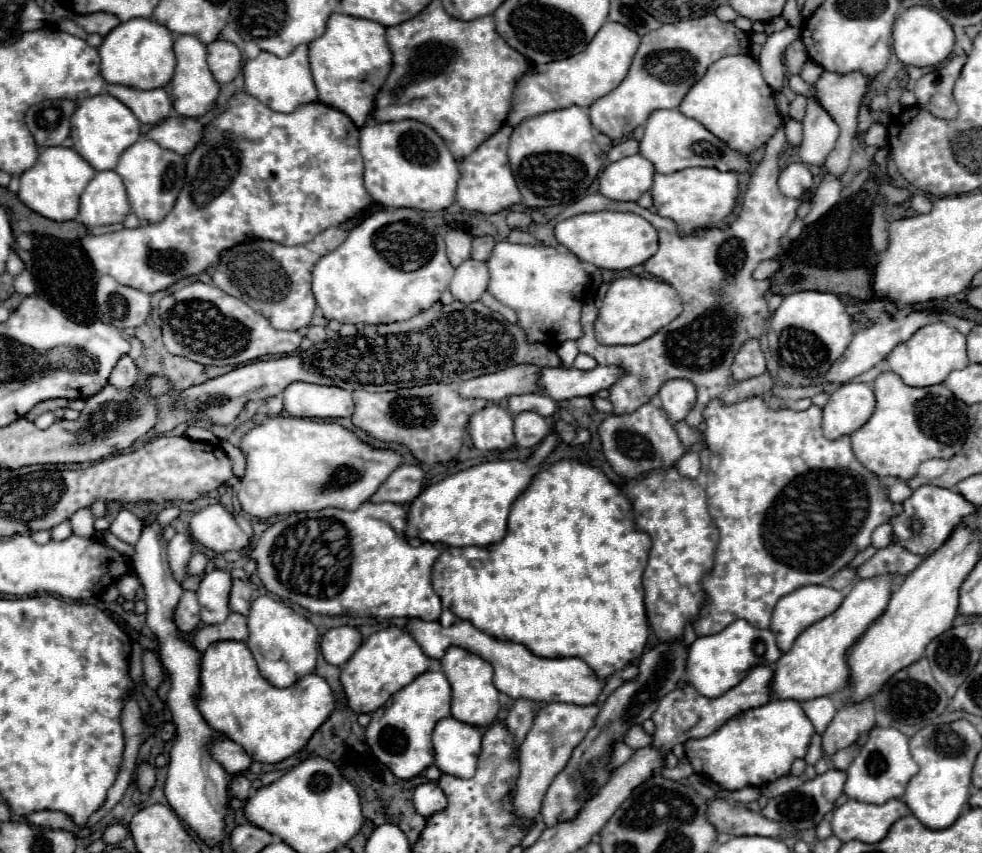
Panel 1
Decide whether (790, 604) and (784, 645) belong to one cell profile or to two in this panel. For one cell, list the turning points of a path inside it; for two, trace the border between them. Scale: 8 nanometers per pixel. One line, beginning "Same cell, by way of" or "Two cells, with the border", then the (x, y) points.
Same cell, by way of (796, 617), (785, 638)

